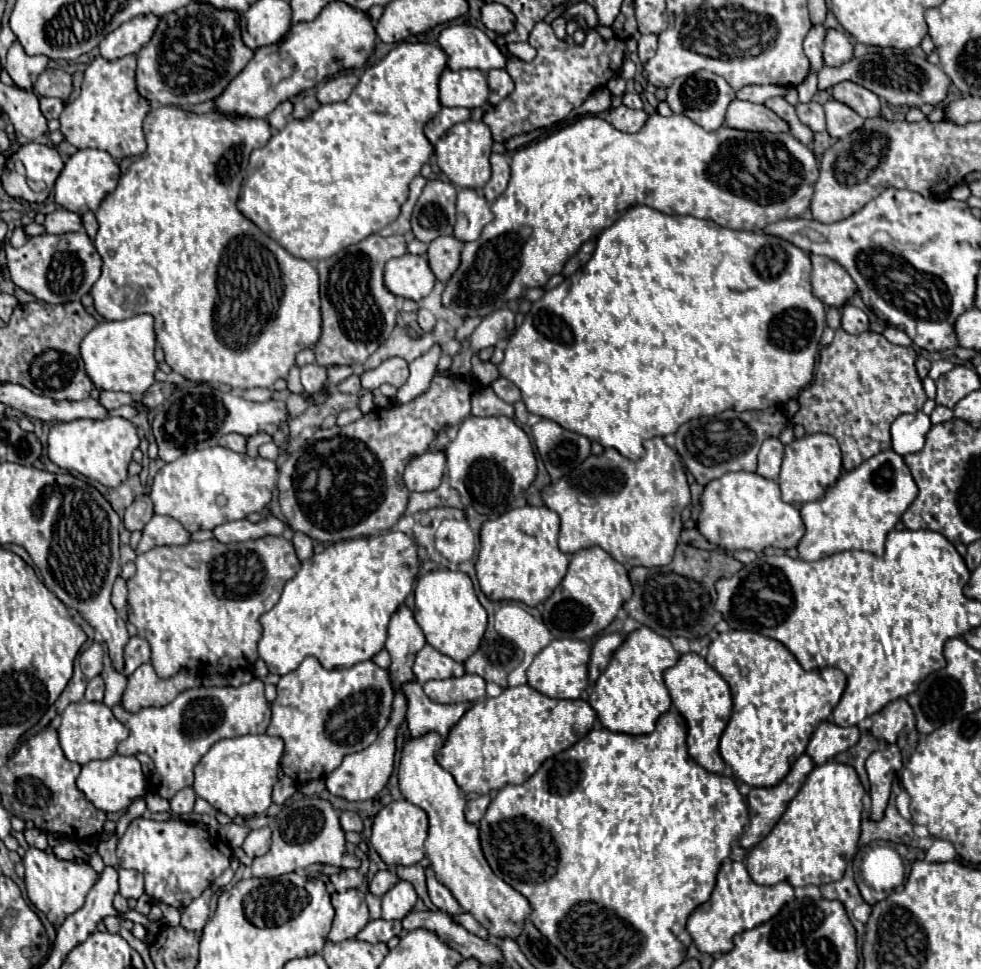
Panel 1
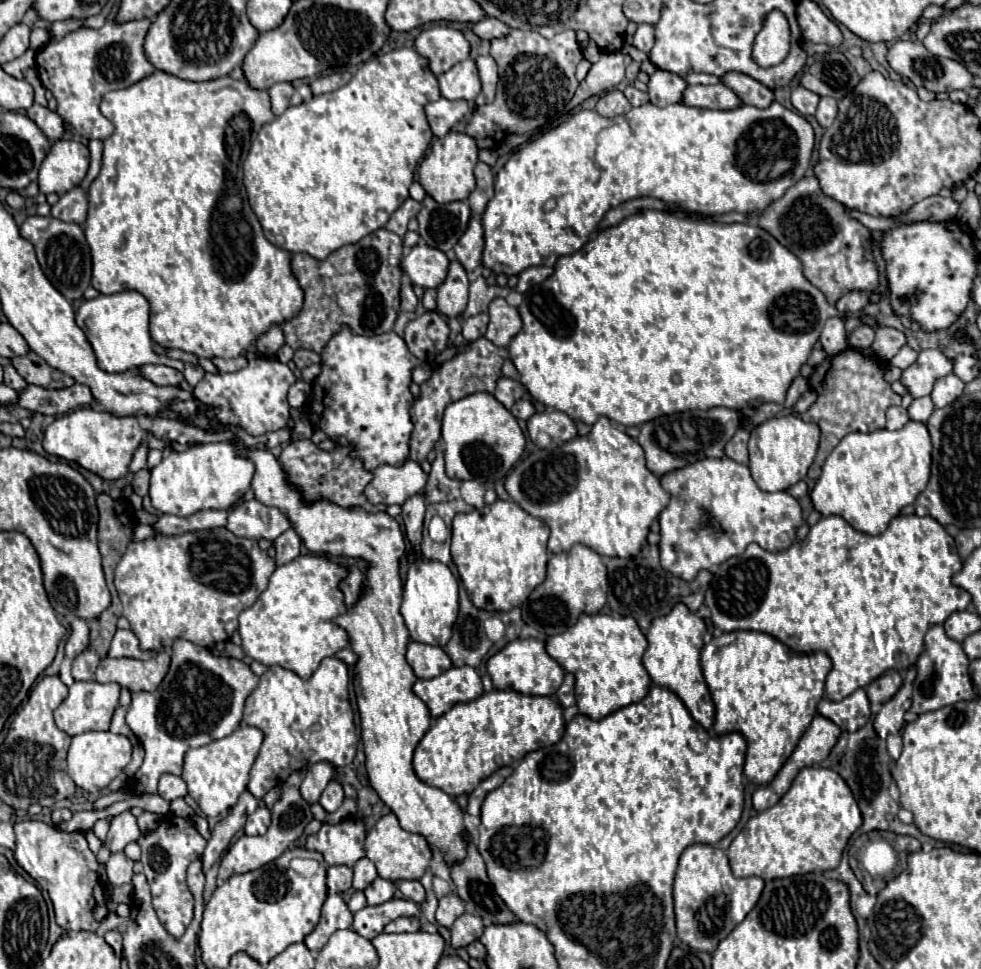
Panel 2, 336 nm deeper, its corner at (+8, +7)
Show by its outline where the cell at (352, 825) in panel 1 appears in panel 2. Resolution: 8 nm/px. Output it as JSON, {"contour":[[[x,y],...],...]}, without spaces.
{"contour":[[[331,780],[329,786],[323,790],[319,804],[325,808],[325,812],[335,812],[343,804],[343,800],[345,800],[345,796],[343,796],[341,784],[337,780]]]}

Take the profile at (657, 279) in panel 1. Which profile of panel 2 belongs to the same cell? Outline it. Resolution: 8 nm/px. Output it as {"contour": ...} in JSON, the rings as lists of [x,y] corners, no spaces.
{"contour":[[[645,210],[645,212],[639,212],[639,214],[633,214],[633,216],[625,218],[623,222],[619,222],[619,224],[615,224],[615,226],[609,226],[607,230],[599,230],[581,250],[577,250],[577,252],[571,254],[569,258],[567,258],[567,256],[559,258],[557,264],[555,264],[553,276],[549,276],[545,282],[533,286],[533,288],[529,290],[529,296],[527,296],[527,292],[525,292],[519,314],[521,314],[521,320],[523,320],[523,328],[521,328],[519,334],[513,336],[513,340],[509,342],[507,350],[509,350],[509,358],[513,360],[513,364],[515,364],[517,372],[519,372],[521,384],[529,390],[529,394],[531,394],[537,402],[541,402],[541,404],[545,404],[545,406],[551,406],[551,408],[555,408],[555,410],[561,410],[561,412],[565,412],[569,418],[573,418],[573,420],[577,420],[577,422],[583,422],[583,424],[589,424],[589,426],[595,424],[595,422],[599,420],[599,416],[607,416],[607,418],[611,418],[613,422],[623,424],[623,426],[639,426],[639,424],[649,422],[649,420],[655,420],[655,418],[659,418],[659,416],[663,416],[663,414],[675,414],[675,412],[697,410],[697,408],[699,408],[699,410],[709,410],[709,408],[715,408],[715,406],[725,406],[725,408],[741,410],[741,408],[749,406],[749,404],[755,402],[755,400],[759,400],[759,402],[777,402],[777,404],[783,404],[785,392],[787,392],[789,384],[793,382],[793,378],[799,374],[801,366],[807,362],[807,358],[809,358],[809,354],[811,354],[811,350],[813,350],[813,344],[819,340],[819,334],[821,334],[821,330],[823,330],[825,320],[827,320],[829,316],[833,316],[833,306],[825,300],[823,292],[821,292],[819,288],[815,288],[815,286],[803,276],[803,268],[801,268],[799,258],[797,258],[795,254],[791,254],[785,246],[781,246],[781,244],[779,244],[769,232],[765,232],[763,228],[759,228],[759,226],[755,226],[755,224],[747,224],[747,226],[745,226],[745,224],[709,224],[709,222],[701,222],[701,220],[677,218],[677,216],[673,216],[673,214],[669,214],[669,212],[661,212],[661,210]]]}

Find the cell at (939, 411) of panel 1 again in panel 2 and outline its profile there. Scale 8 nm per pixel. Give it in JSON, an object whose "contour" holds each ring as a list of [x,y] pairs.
{"contour":[[[923,396],[923,398],[915,398],[913,404],[907,410],[909,410],[909,416],[915,422],[927,422],[929,416],[933,414],[933,410],[935,410],[935,404],[931,402],[929,396]]]}

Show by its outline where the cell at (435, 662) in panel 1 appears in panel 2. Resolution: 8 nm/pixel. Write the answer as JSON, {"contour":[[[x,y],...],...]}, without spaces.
{"contour":[[[413,640],[407,646],[407,662],[417,678],[435,678],[453,666],[451,658],[441,646],[429,646]]]}

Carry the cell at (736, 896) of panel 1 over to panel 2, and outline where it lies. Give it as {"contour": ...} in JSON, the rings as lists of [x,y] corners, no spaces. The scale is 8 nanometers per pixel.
{"contour":[[[709,844],[689,846],[679,858],[673,886],[679,940],[689,948],[713,952],[715,946],[751,912],[763,892],[763,886],[765,882],[757,876],[735,878],[723,850]]]}

